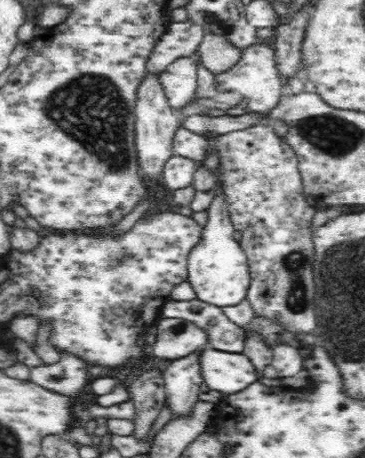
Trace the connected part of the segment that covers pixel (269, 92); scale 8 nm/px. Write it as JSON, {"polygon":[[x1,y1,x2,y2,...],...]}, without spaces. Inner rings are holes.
{"polygon":[[261,37,259,44,242,51,235,65,229,66,223,73,216,75,216,87,222,91,233,92,238,97,235,106,225,107,227,115,235,117,235,115,245,115,245,113,255,113,259,117,265,117,279,103,281,87,285,82,277,69,275,59,272,41,263,40]]}

